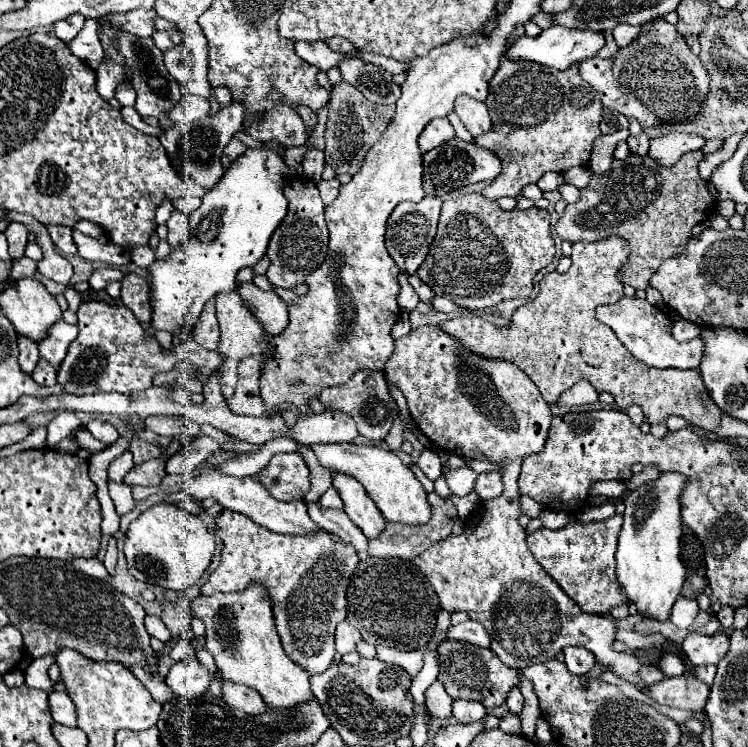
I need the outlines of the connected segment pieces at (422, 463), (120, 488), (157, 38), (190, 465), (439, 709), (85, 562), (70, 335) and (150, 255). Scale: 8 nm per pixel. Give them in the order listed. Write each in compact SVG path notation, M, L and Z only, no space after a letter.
M428 448L422 450L416 464L430 480L436 480L442 474L442 462L440 462L440 458L438 458L438 454L434 450L428 450Z
M108 482L108 488L110 488L110 498L116 506L116 512L118 516L124 516L128 512L132 512L134 508L134 498L132 498L132 488L128 484L116 484L116 482Z
M158 30L153 34L153 40L156 47L164 52L164 50L174 48L182 42L182 40L178 40L178 36L184 36L184 32L182 30L172 30L172 32L160 32Z
M196 436L184 450L174 454L166 462L166 472L168 474L190 474L194 472L212 452L216 452L220 444L210 438L210 436Z
M434 682L426 690L426 708L430 716L436 718L450 718L452 716L452 698L444 692L444 686L440 682Z
M80 558L80 560L72 560L76 564L76 568L88 576L94 576L94 578L106 578L108 572L104 568L104 564L98 560L98 558Z
M58 320L54 322L50 328L48 328L48 334L44 340L38 342L38 348L40 348L40 356L50 360L50 364L54 368L58 368L60 360L66 356L68 352L68 346L70 342L78 336L78 326L74 324L68 324L64 320Z
M150 246L130 248L130 260L140 268L148 268L154 262L154 250Z

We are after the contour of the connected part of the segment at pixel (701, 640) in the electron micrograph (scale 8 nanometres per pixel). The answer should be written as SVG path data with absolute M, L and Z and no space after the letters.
M690 630L682 642L682 650L694 666L718 664L718 660L728 650L728 636L726 634L704 636L698 634L696 630Z

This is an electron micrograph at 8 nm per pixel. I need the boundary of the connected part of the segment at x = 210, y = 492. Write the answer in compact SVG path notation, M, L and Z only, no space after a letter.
M208 470L192 480L188 480L186 490L196 496L198 500L204 498L214 498L222 508L226 510L234 510L234 512L242 512L248 518L252 518L256 524L272 530L272 532L280 532L280 534L300 534L300 536L310 536L316 534L320 530L320 526L316 522L312 522L312 518L306 512L306 504L302 500L296 502L280 502L276 500L258 480L254 478L232 478L226 476L218 470Z

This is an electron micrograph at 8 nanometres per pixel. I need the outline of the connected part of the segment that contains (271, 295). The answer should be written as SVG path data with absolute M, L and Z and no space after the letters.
M242 282L238 286L240 296L246 300L246 306L252 314L264 324L266 334L276 336L288 326L288 304L274 290L260 290L254 282Z

